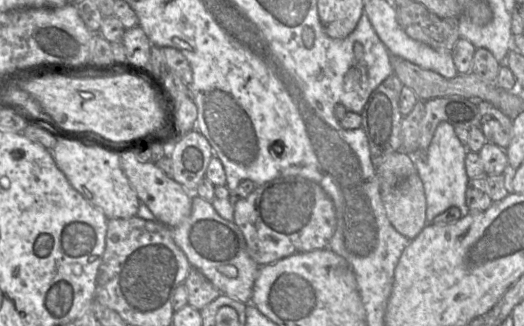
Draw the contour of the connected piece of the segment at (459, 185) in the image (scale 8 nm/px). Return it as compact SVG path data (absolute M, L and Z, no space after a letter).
M445 121L440 122L427 148L427 158L412 156L416 171L423 183L426 197L427 224L450 207L466 208L466 188L469 178L465 169L465 147L455 134L454 127Z

